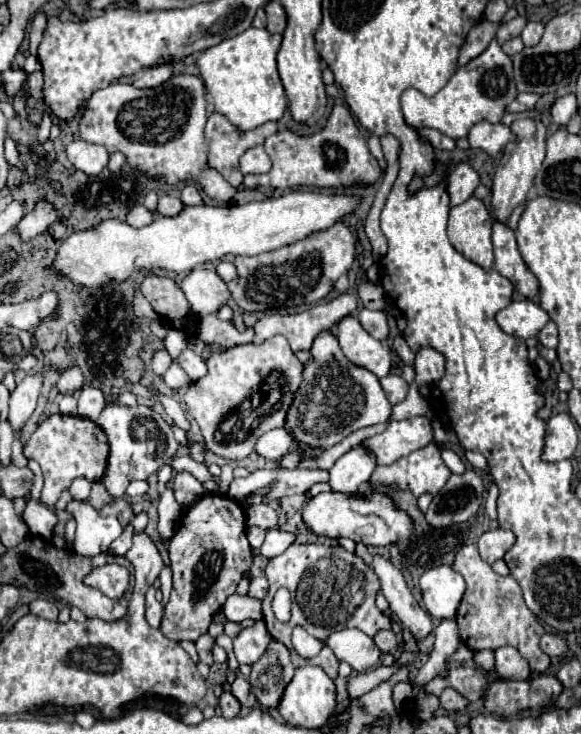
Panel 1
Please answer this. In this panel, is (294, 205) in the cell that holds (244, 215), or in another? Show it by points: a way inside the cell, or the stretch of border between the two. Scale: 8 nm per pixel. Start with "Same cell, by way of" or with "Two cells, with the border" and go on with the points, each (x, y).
Same cell, by way of (293, 204)

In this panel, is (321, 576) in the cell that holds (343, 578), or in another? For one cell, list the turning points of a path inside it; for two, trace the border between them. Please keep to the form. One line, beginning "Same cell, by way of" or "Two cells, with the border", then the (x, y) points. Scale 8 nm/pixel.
Same cell, by way of (341, 576)

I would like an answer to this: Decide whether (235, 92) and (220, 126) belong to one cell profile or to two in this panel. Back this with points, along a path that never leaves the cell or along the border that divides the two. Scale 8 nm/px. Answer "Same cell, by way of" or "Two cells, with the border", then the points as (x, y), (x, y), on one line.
Two cells, with the border (212, 110), (223, 114), (231, 124), (237, 125), (237, 128), (240, 128), (243, 132), (254, 130), (270, 121), (277, 121)

